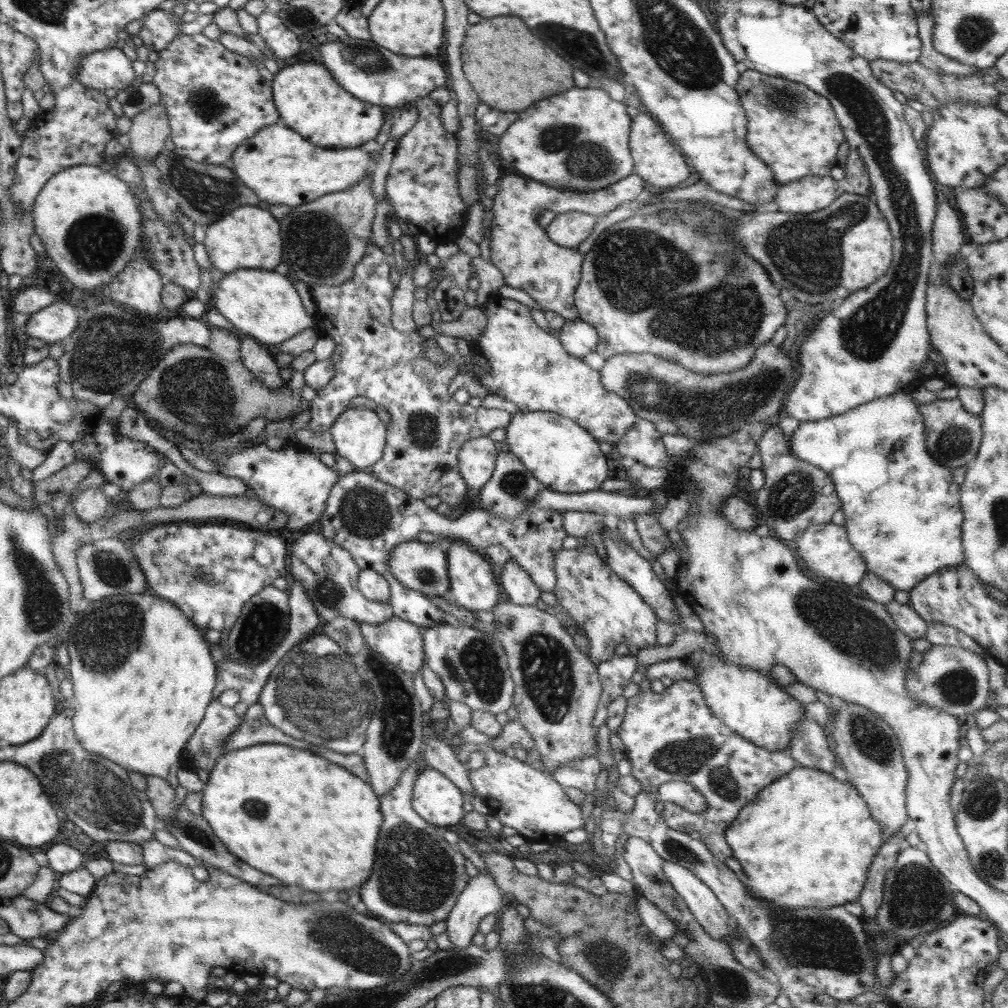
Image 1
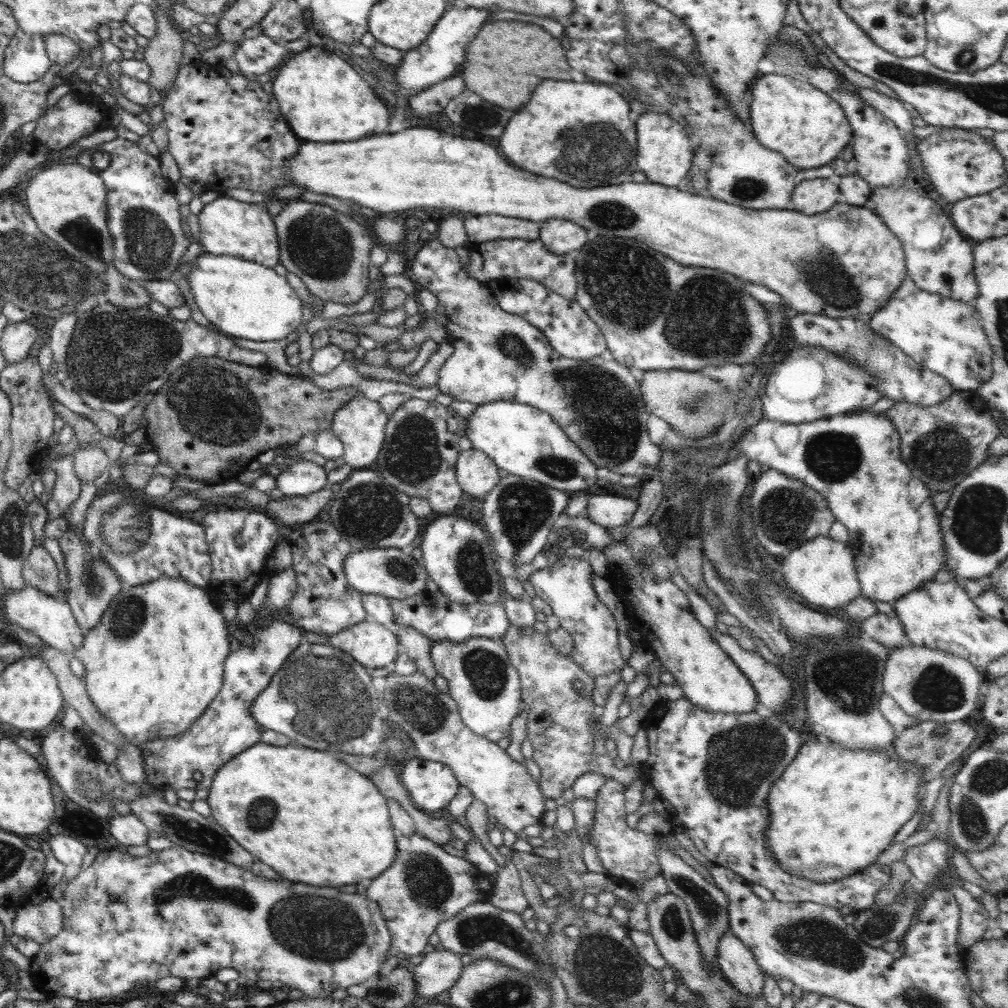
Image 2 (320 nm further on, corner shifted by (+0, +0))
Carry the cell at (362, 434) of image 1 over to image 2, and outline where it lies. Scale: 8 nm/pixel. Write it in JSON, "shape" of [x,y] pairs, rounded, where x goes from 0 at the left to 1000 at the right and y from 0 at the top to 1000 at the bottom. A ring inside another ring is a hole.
{"shape":[[[359,394],[349,395],[340,401],[340,404],[332,409],[327,427],[339,438],[339,454],[342,460],[347,461],[349,466],[372,460],[381,441],[383,423],[386,418],[387,415],[381,410],[375,398]]]}

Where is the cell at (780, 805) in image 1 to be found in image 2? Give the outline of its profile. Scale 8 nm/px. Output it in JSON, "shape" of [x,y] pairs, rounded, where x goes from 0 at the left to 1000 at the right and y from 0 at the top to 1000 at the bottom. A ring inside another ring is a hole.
{"shape":[[[819,733],[812,735],[797,735],[790,752],[778,763],[772,774],[766,777],[762,789],[762,802],[765,806],[765,813],[757,830],[761,840],[765,843],[773,858],[781,865],[794,871],[802,872],[811,876],[824,876],[849,864],[869,856],[869,851],[874,845],[881,842],[886,835],[887,829],[895,818],[899,817],[909,806],[912,798],[912,787],[914,786],[914,760],[898,755],[885,741],[880,745],[869,743],[840,743],[830,739],[828,736]]]}

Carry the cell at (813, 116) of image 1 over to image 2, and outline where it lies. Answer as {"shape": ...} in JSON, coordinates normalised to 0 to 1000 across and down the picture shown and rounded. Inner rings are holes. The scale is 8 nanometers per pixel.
{"shape":[[[758,73],[744,87],[744,126],[756,145],[778,153],[792,167],[812,167],[825,161],[846,137],[845,126],[831,101],[802,81],[775,73]]]}

